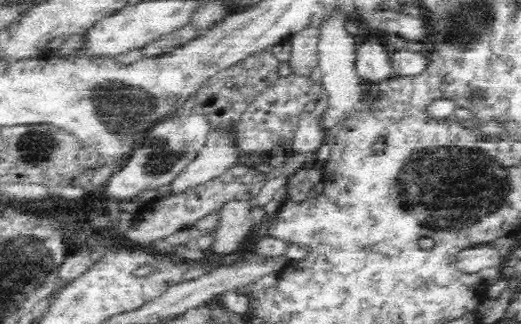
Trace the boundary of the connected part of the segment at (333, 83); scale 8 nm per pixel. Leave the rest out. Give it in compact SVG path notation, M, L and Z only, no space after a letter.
M330 21L321 28L320 33L320 67L322 72L322 84L327 89L327 94L330 99L330 105L324 111L322 119L319 117L319 123L322 123L322 129L331 129L336 123L336 119L342 123L344 113L348 107L358 107L358 97L363 95L365 91L365 83L355 75L354 61L356 49L359 46L359 41L356 37L351 36L344 27L343 21Z

